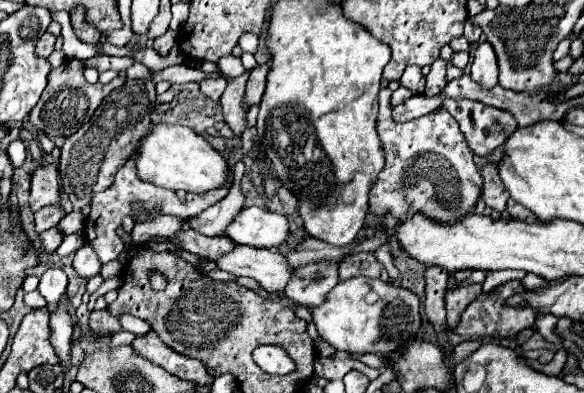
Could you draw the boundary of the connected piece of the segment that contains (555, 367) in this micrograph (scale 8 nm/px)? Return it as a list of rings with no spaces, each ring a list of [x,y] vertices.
[[[560,348],[560,350],[554,354],[554,360],[552,360],[552,362],[548,362],[546,366],[538,364],[536,360],[530,360],[530,364],[532,364],[536,370],[542,370],[544,374],[558,376],[558,374],[562,372],[562,368],[564,368],[564,360],[566,360],[566,350],[562,350],[562,348]]]

